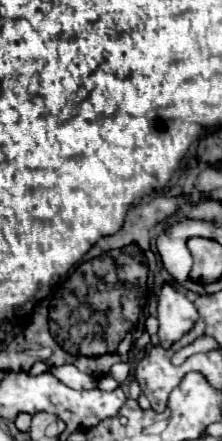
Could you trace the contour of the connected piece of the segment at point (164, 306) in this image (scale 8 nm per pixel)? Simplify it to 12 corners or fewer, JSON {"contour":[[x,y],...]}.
{"contour":[[174,285],[158,293],[160,345],[192,329],[198,311]]}

